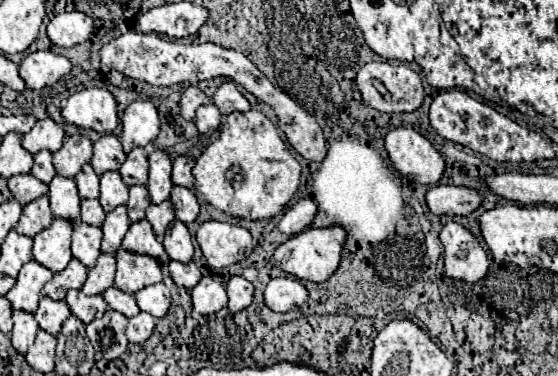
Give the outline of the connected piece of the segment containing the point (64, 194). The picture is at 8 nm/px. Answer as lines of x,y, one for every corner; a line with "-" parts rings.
56,176
48,188
54,218
70,220
76,226
80,222
80,196
76,192
76,182
64,176

